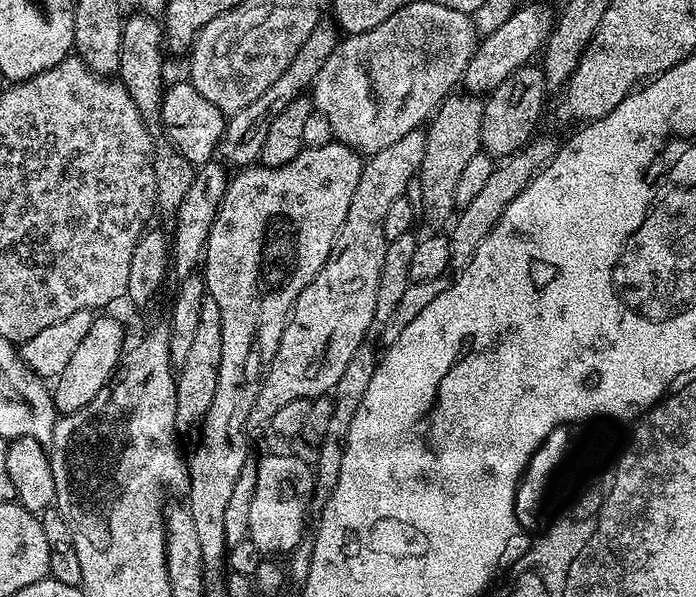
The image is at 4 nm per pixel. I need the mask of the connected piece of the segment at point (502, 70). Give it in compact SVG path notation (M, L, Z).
M528 4L517 7L498 30L494 30L489 36L483 37L477 43L474 54L464 71L462 81L463 87L472 94L487 94L493 92L514 70L518 70L523 64L529 63L533 59L532 55L539 53L543 49L549 32L554 24L554 12L548 8L543 8L540 4Z

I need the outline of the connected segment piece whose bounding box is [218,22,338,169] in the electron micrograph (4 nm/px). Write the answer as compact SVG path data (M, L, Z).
M335 23L316 24L314 30L310 30L310 38L306 38L306 42L302 42L302 47L298 49L298 54L294 54L294 62L290 62L290 66L286 66L286 70L282 70L282 78L278 78L278 82L274 82L274 86L270 86L270 90L266 90L266 94L261 94L255 102L250 102L250 106L246 106L246 110L238 110L227 117L224 138L218 145L219 159L225 165L236 164L235 167L241 169L255 165L259 161L262 142L266 142L266 130L270 130L270 122L290 102L294 102L294 98L305 93L305 90L315 80L318 70L322 70L322 62L326 62L326 58L330 58L337 43L338 29Z

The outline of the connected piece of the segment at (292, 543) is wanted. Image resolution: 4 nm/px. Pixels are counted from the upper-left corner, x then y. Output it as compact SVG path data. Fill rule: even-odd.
M287 454L268 456L257 463L258 482L254 502L250 502L250 530L248 539L258 546L261 554L284 552L291 554L305 539L304 519L310 516L308 503L314 487L314 472L306 462Z

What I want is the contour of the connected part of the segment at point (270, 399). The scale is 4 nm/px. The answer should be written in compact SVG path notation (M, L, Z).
M417 130L398 138L394 146L386 146L386 150L378 150L364 160L360 181L358 186L354 186L354 198L350 198L350 210L346 210L346 218L342 222L342 230L338 230L336 241L330 250L330 258L302 290L302 294L298 294L292 312L288 315L282 342L278 342L278 350L272 355L271 360L267 361L258 396L254 398L254 408L250 417L253 425L267 425L274 418L274 414L278 414L278 410L282 410L282 406L289 402L312 400L331 393L338 378L342 378L346 366L350 366L350 358L354 358L356 351L365 345L364 338L376 320L378 274L382 274L382 258L386 258L386 246L389 242L384 237L382 221L390 211L390 202L394 202L409 191L408 183L411 180L413 183L425 150L424 132Z

